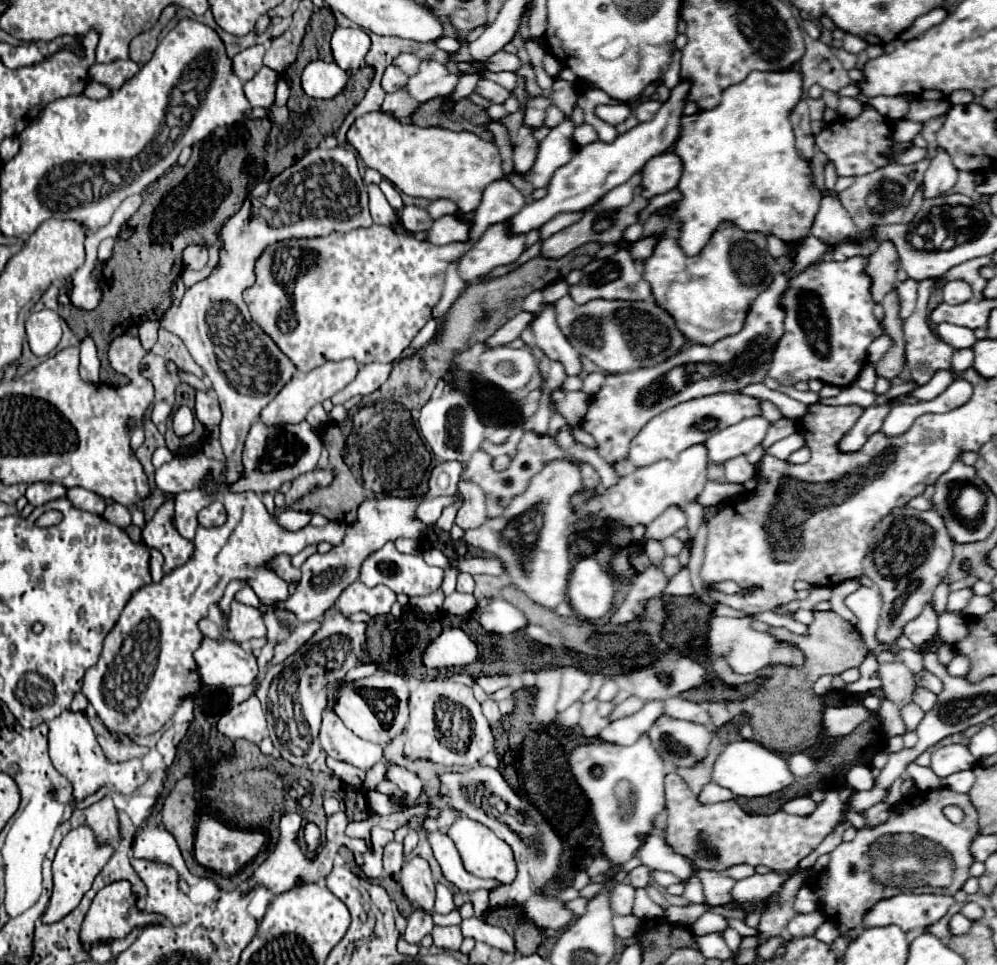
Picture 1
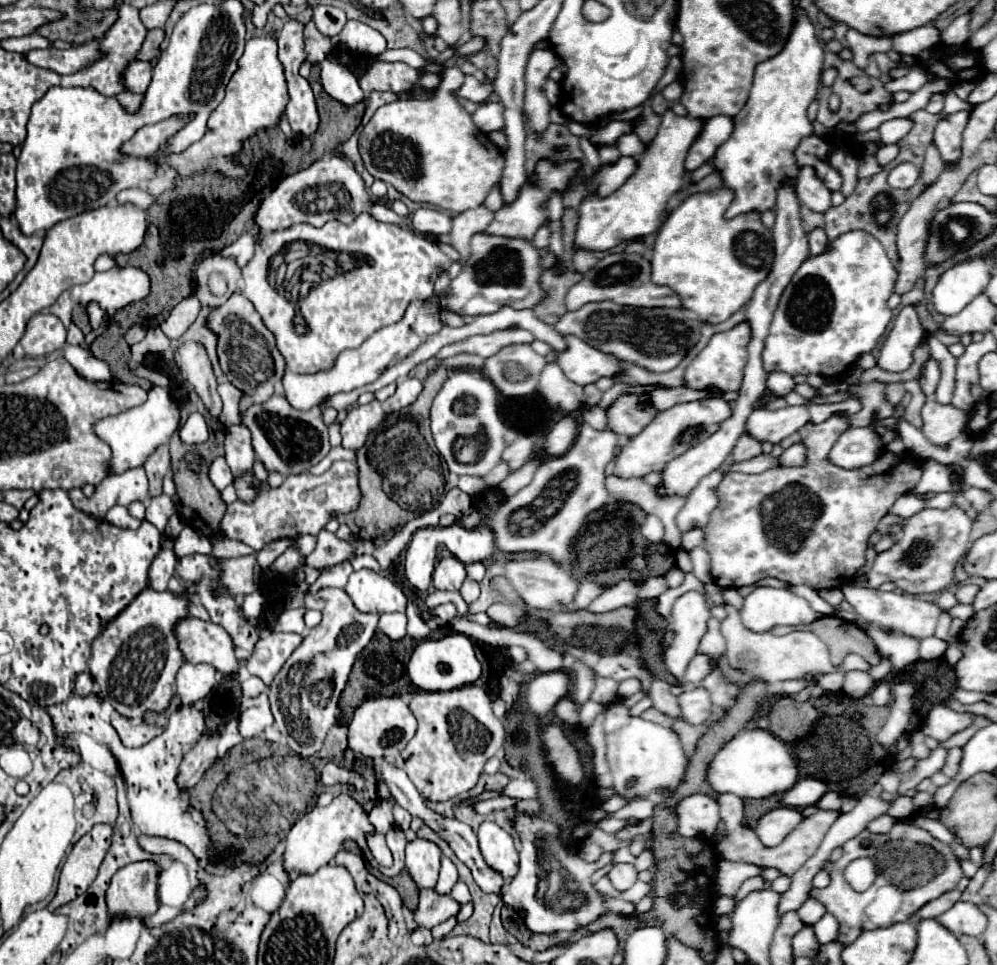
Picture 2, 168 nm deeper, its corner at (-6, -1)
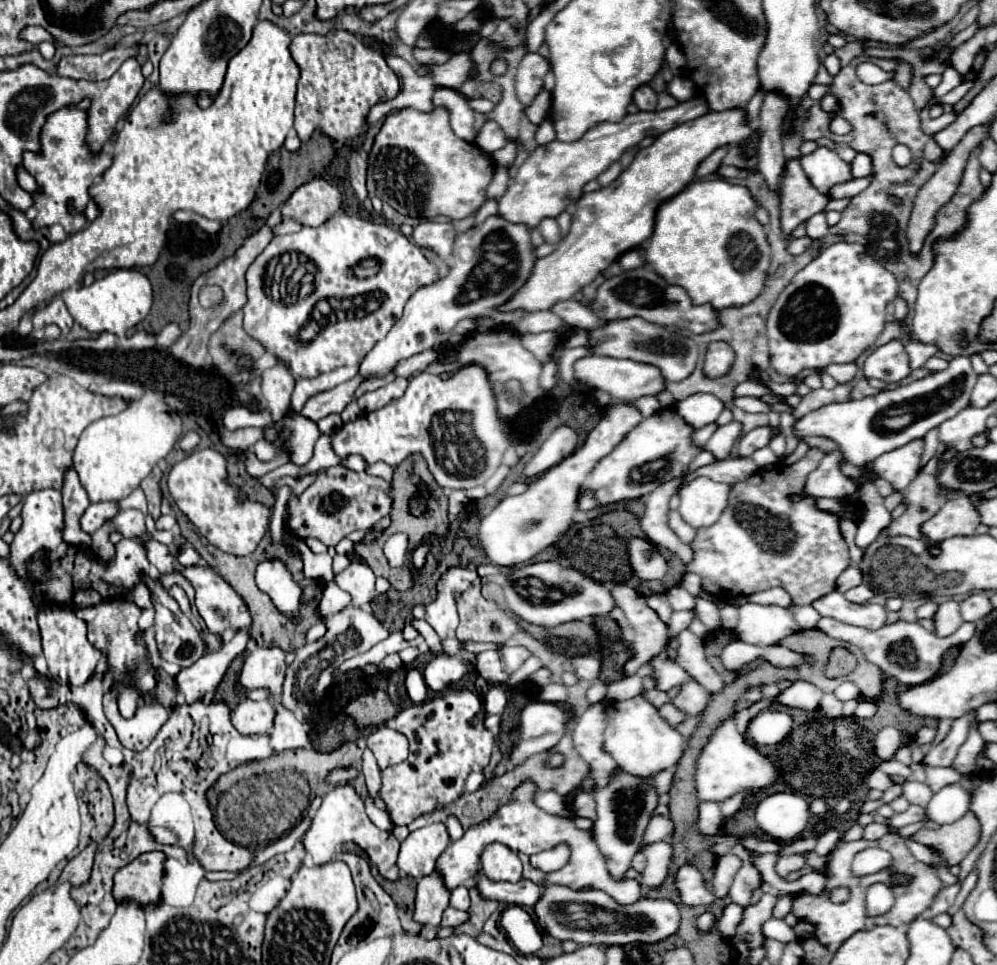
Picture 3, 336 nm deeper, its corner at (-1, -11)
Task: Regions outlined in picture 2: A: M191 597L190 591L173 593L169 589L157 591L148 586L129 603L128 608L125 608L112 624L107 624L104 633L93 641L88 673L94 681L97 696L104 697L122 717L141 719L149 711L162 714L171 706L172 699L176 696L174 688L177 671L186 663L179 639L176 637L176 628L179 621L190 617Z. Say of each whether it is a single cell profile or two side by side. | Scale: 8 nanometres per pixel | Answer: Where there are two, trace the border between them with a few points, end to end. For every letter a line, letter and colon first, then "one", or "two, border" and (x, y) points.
A: one

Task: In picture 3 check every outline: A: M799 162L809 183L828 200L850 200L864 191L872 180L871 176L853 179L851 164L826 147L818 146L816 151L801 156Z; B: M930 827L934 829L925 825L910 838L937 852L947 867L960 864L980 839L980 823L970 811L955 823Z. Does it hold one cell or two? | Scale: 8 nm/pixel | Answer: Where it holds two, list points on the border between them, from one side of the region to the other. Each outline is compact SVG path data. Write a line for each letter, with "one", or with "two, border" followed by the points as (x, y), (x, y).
A: two, border (852, 179), (837, 183), (824, 193)
B: one

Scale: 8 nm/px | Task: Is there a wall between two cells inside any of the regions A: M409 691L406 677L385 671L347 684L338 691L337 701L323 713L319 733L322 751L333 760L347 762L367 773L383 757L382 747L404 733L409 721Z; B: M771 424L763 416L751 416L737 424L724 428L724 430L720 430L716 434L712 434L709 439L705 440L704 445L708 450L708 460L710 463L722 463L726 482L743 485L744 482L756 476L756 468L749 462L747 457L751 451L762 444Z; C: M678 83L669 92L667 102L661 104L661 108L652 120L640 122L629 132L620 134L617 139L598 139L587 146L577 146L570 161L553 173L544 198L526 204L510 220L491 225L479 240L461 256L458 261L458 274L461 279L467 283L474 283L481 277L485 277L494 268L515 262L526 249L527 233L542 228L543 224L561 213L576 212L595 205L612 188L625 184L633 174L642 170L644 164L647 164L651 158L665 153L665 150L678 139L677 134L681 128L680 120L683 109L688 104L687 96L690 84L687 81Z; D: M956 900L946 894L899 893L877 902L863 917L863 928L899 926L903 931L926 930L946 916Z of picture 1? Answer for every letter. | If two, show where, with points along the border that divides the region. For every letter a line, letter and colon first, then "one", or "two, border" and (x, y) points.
A: two, border (332, 705), (336, 715), (356, 735), (382, 746)
B: two, border (747, 455), (743, 453), (730, 457), (722, 463)
C: two, border (510, 220), (509, 227), (512, 232), (526, 234)
D: one

